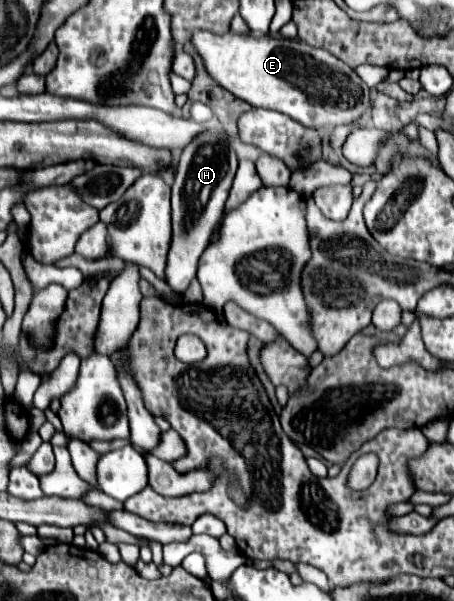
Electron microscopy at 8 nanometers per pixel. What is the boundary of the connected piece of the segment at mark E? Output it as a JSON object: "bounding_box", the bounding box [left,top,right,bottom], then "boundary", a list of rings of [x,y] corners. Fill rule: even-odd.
{"bounding_box":[190,31,370,127],"boundary":[[[194,31],[190,43],[204,61],[208,75],[226,91],[252,107],[280,111],[304,127],[344,125],[370,107],[370,87],[352,67],[324,49],[272,35],[238,35]]]}

